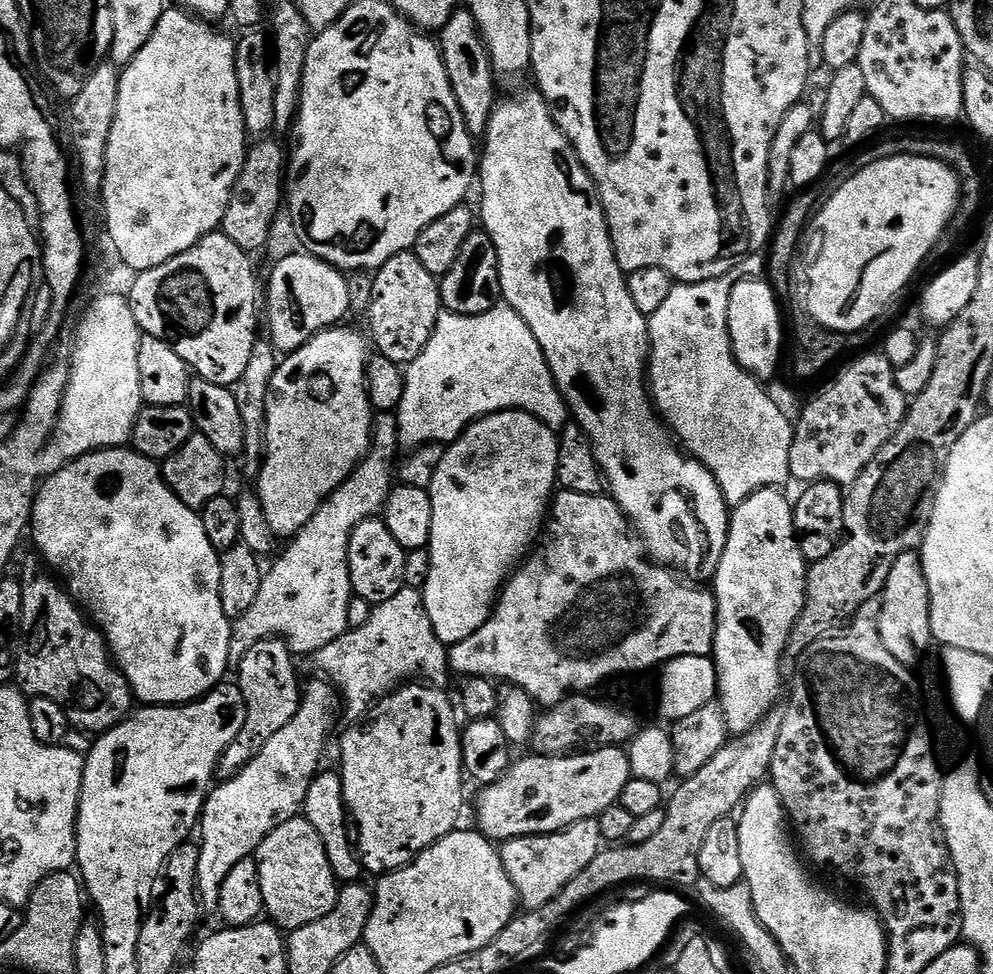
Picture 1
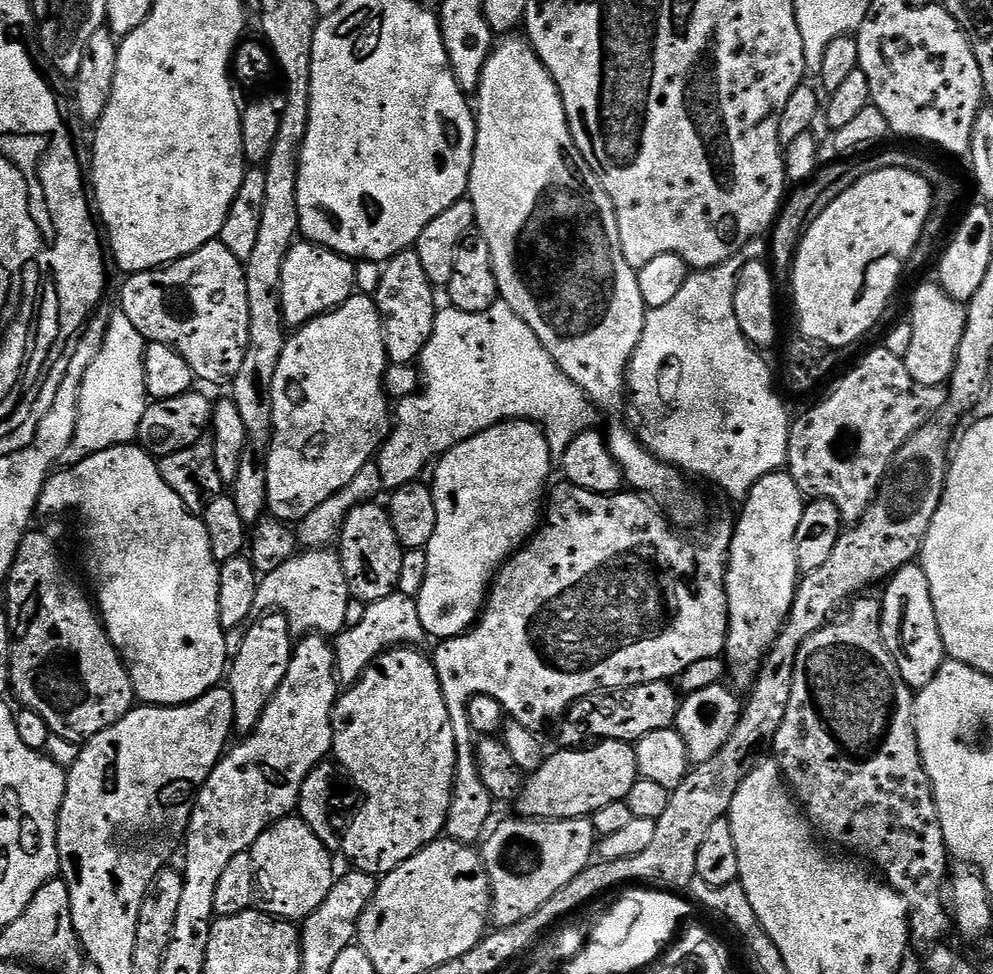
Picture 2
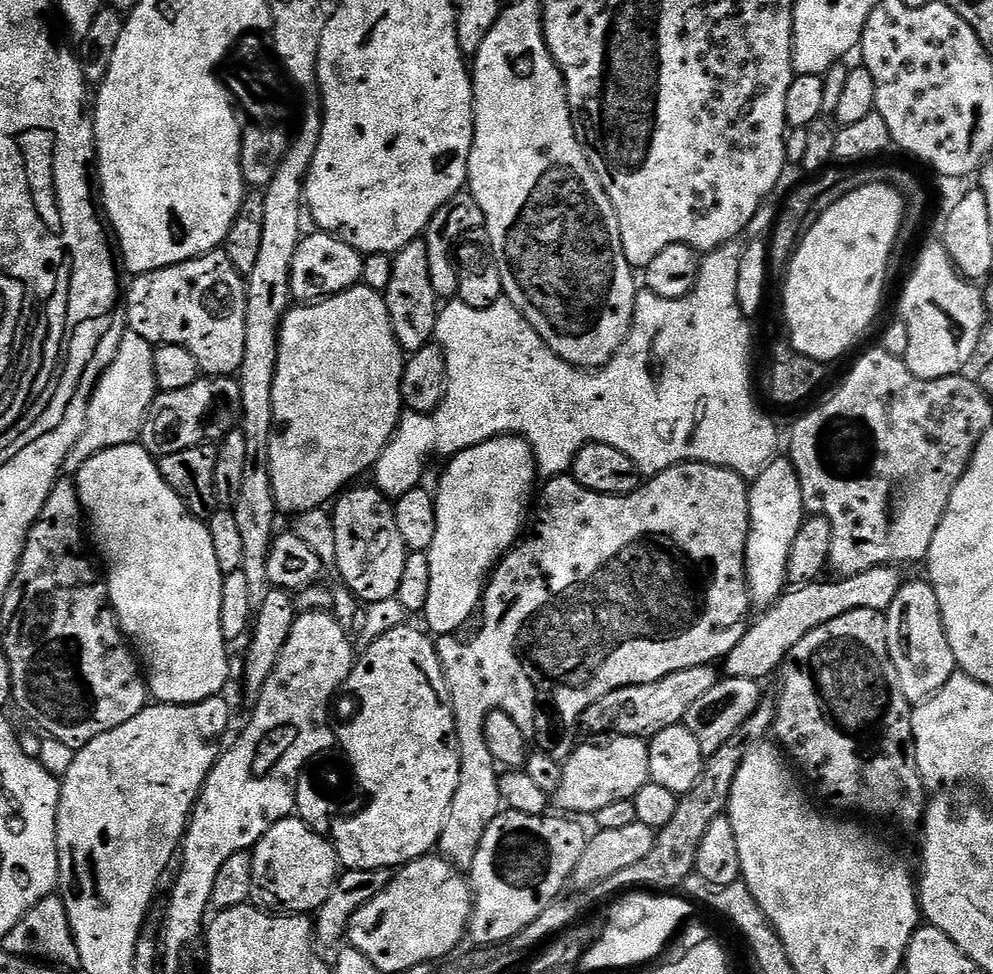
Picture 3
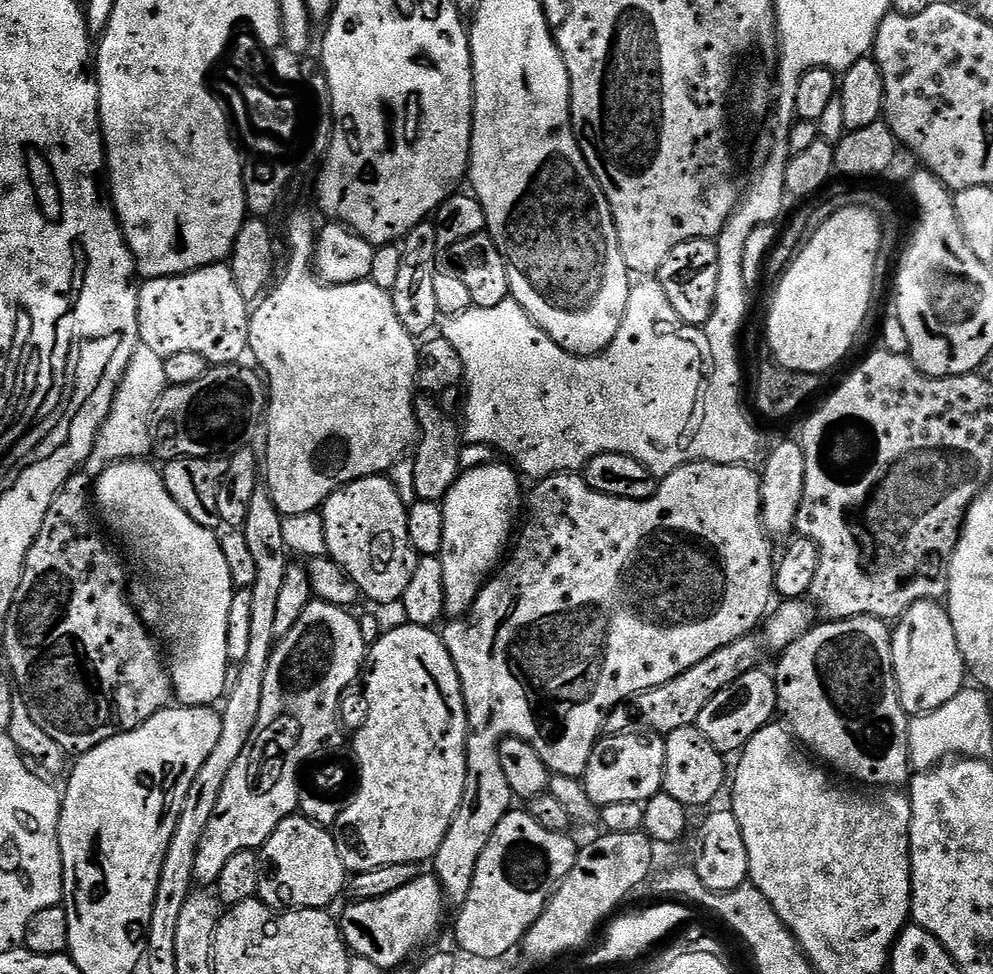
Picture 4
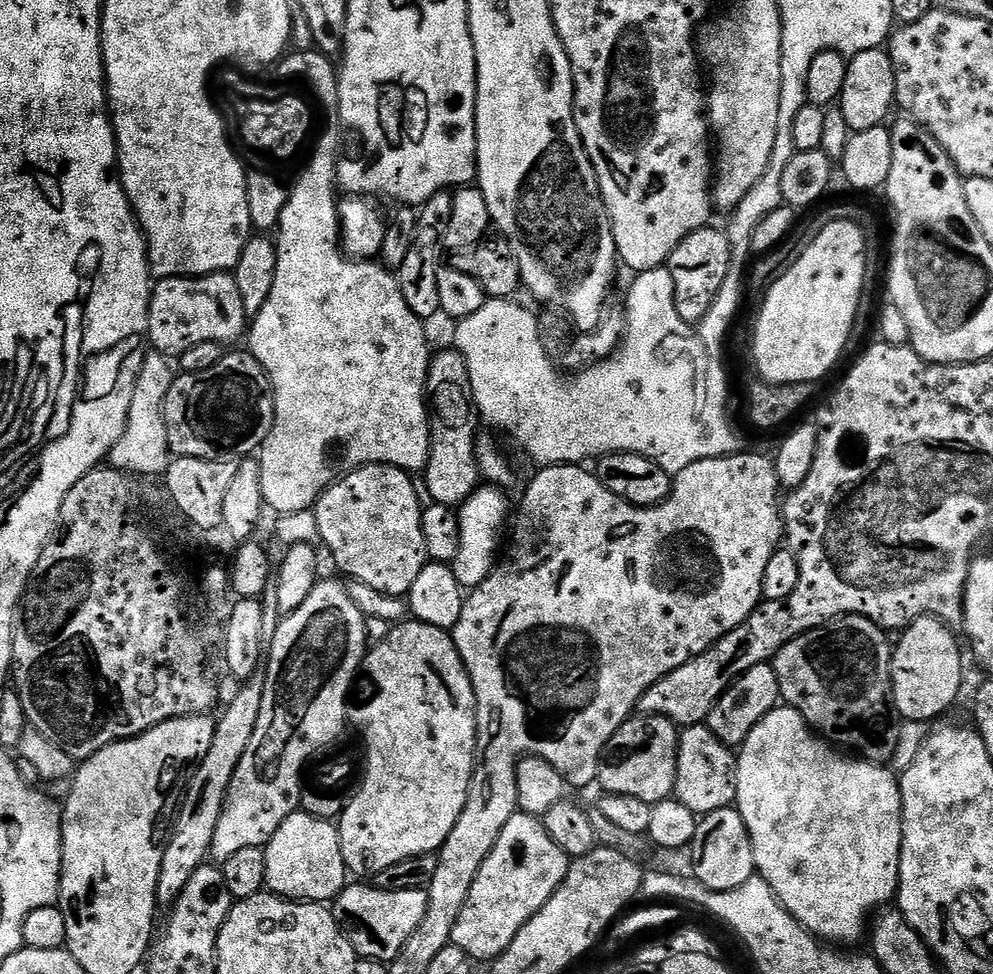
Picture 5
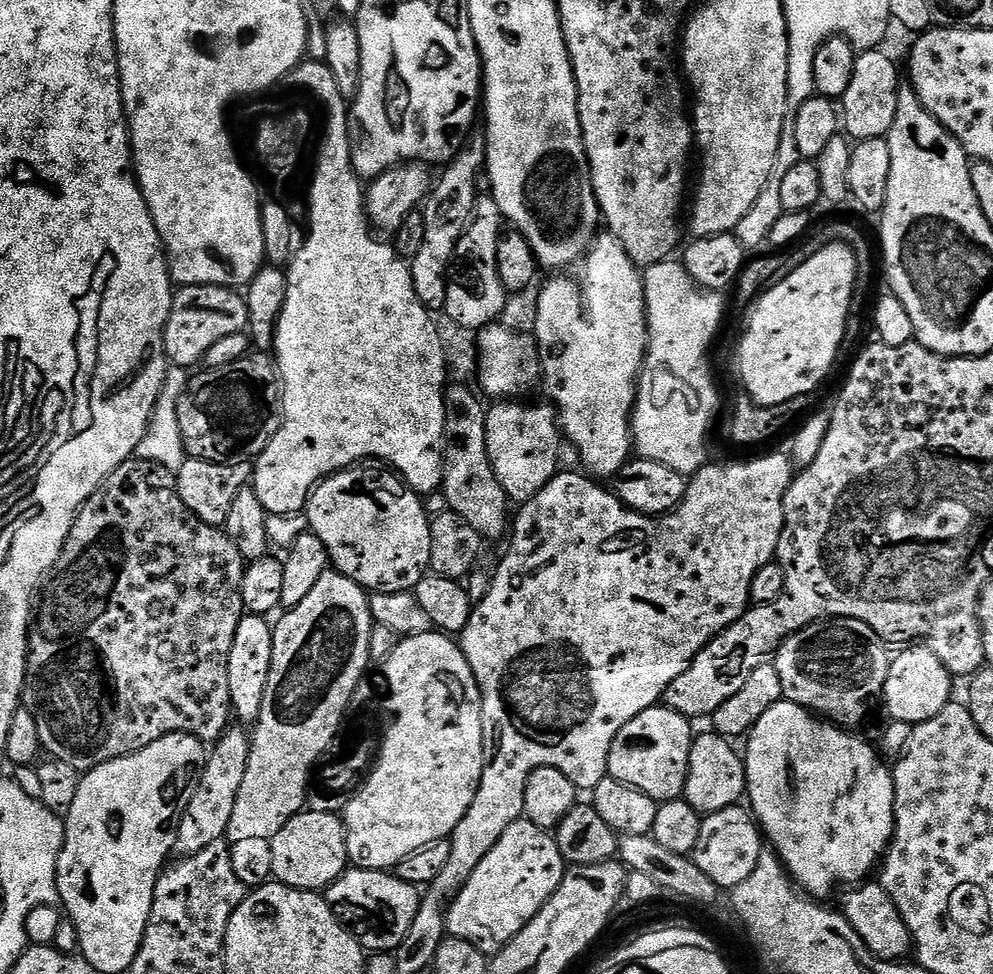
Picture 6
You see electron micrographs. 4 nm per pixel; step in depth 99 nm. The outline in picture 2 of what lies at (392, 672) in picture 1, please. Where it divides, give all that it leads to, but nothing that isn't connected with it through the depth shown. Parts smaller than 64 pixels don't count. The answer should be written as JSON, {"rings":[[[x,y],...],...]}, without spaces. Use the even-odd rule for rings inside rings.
{"rings":[[[395,592],[384,599],[371,601],[364,614],[364,620],[358,627],[352,630],[345,629],[335,639],[337,679],[343,685],[351,686],[382,653],[395,647],[417,647],[424,640],[427,641],[427,638],[413,597]]]}

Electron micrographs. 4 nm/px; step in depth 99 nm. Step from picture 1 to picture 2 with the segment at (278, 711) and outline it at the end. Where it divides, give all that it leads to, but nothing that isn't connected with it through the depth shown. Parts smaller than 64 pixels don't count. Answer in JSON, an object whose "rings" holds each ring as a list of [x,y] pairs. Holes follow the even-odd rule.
{"rings":[[[271,611],[256,619],[247,625],[242,642],[235,649],[226,672],[226,687],[234,698],[234,728],[240,734],[247,734],[256,727],[282,678],[286,678],[294,647],[288,619],[280,612]]]}

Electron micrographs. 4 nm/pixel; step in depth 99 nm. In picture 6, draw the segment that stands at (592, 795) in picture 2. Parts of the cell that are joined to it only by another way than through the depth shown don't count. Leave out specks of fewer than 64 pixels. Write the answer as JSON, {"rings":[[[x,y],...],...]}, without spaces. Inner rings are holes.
{"rings":[[[671,706],[642,710],[614,738],[608,755],[608,775],[626,782],[658,802],[679,800],[684,795],[690,750],[694,739],[693,721]]]}

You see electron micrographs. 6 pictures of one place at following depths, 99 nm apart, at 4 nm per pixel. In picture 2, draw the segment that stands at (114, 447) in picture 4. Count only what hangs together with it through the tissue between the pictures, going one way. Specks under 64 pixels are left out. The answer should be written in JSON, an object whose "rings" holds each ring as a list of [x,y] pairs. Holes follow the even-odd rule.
{"rings":[[[116,310],[112,317],[107,317],[102,346],[82,378],[80,401],[76,407],[76,429],[66,450],[60,455],[59,463],[61,465],[77,464],[107,448],[133,443],[139,437],[142,414],[146,414],[150,403],[150,397],[146,390],[146,374],[144,373],[145,347],[144,336],[138,334],[134,322],[130,322],[130,318],[126,318],[123,310]]]}

